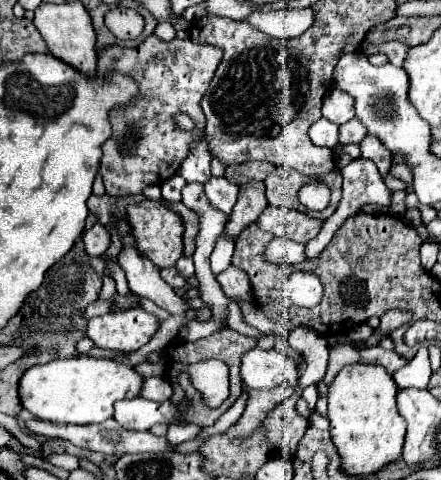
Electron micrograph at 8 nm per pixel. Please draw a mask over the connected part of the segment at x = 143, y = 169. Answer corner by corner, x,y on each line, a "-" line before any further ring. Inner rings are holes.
148,36
136,48
110,46
98,54
100,74
118,70
132,76
140,86
140,100
136,104
110,114
114,134
110,142
104,144
100,168
108,196
140,194
146,186
162,184
178,172
178,166
188,154
188,142
192,140
192,134
180,130
174,118
176,114
188,114
198,130
204,128
206,120
200,100
212,82
220,60
222,50
216,46
200,46
188,38
162,42
156,36

